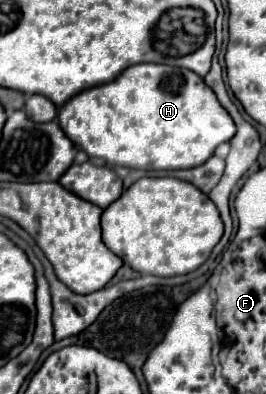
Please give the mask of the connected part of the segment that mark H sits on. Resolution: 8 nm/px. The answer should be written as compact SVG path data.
M140 63L114 81L86 89L60 107L62 131L90 157L136 169L192 169L206 163L220 143L234 137L236 125L204 79L182 67Z

